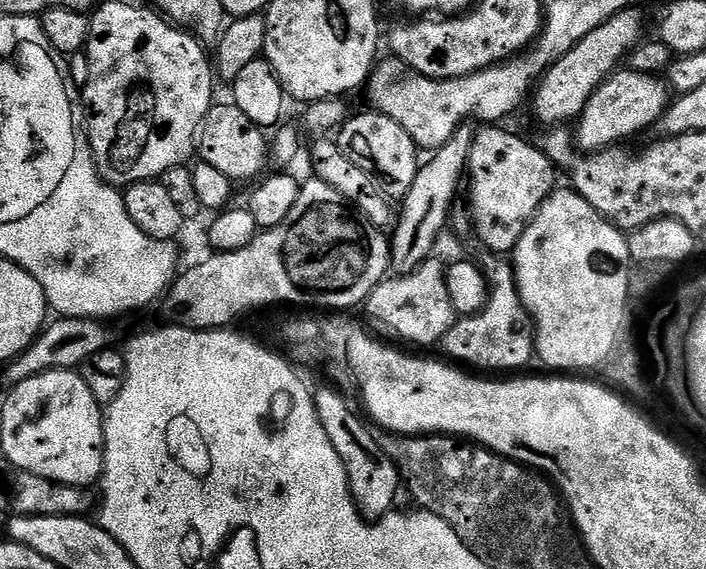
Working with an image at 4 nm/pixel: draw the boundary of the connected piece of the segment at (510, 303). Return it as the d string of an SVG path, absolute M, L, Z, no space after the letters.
M511 263L501 266L500 285L491 289L487 306L476 316L459 317L456 325L444 335L443 348L446 355L461 360L456 361L461 365L489 368L492 374L512 374L515 368L524 368L534 360L536 329L516 288L516 274Z

